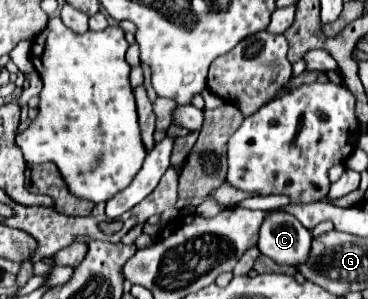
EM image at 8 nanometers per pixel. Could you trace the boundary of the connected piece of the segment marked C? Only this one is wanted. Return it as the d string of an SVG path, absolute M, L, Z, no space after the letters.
M272 212L260 228L258 248L276 264L288 264L296 268L306 264L310 256L312 232L304 228L294 216Z

